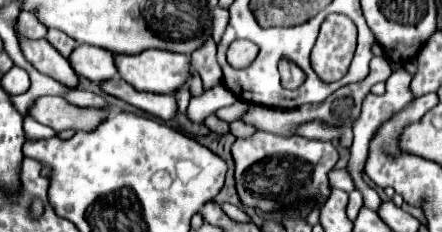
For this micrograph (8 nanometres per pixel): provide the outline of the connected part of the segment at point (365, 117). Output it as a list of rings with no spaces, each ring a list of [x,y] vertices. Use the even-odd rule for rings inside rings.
[[[404,68],[396,70],[396,72],[390,76],[390,80],[386,82],[386,94],[382,94],[382,96],[368,94],[368,96],[364,98],[360,116],[352,122],[352,128],[354,128],[354,144],[352,144],[352,148],[350,148],[350,162],[348,162],[346,170],[348,170],[348,174],[350,174],[352,182],[354,182],[354,188],[356,188],[358,192],[362,192],[362,194],[364,194],[364,188],[368,186],[366,180],[364,180],[364,174],[362,174],[362,168],[364,168],[364,162],[366,162],[366,154],[368,154],[368,142],[370,142],[372,134],[376,132],[376,128],[378,128],[384,120],[388,120],[392,114],[396,114],[398,110],[402,110],[406,104],[410,104],[410,102],[414,100],[414,98],[412,98],[412,92],[410,92],[410,80],[412,80],[412,76],[408,74],[408,70],[404,70]]]

